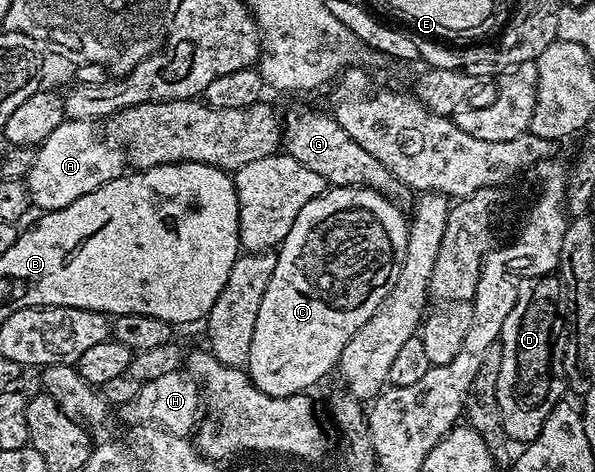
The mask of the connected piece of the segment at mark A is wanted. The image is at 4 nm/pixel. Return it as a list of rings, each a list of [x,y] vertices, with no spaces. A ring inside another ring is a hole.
[[[65,118],[57,126],[57,129],[44,140],[44,143],[36,148],[36,157],[26,177],[28,194],[31,203],[35,207],[37,204],[40,210],[44,212],[53,212],[59,208],[65,208],[70,206],[70,202],[98,190],[106,182],[125,175],[126,157],[123,151],[115,143],[109,142],[107,139],[104,141],[92,128],[95,127],[91,120],[70,120]]]

